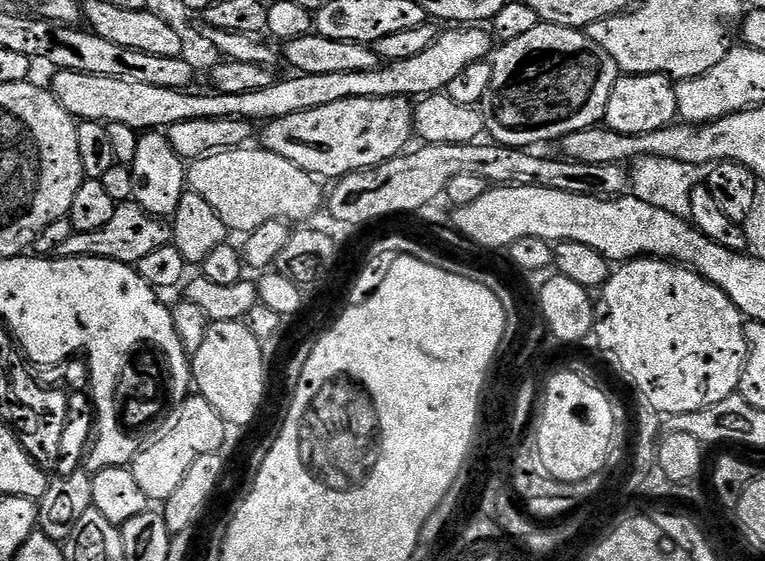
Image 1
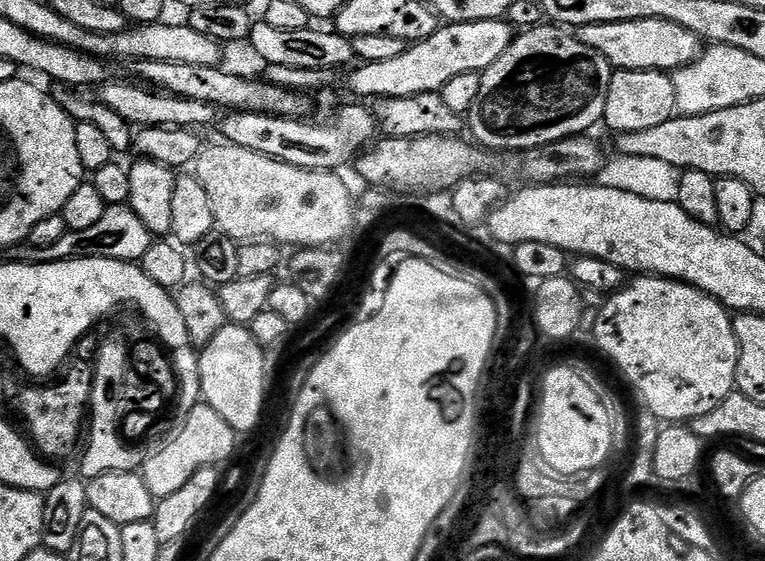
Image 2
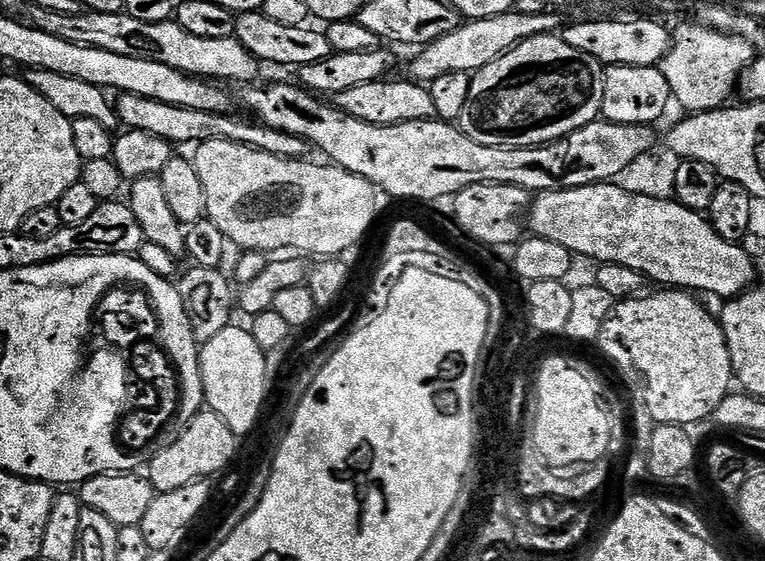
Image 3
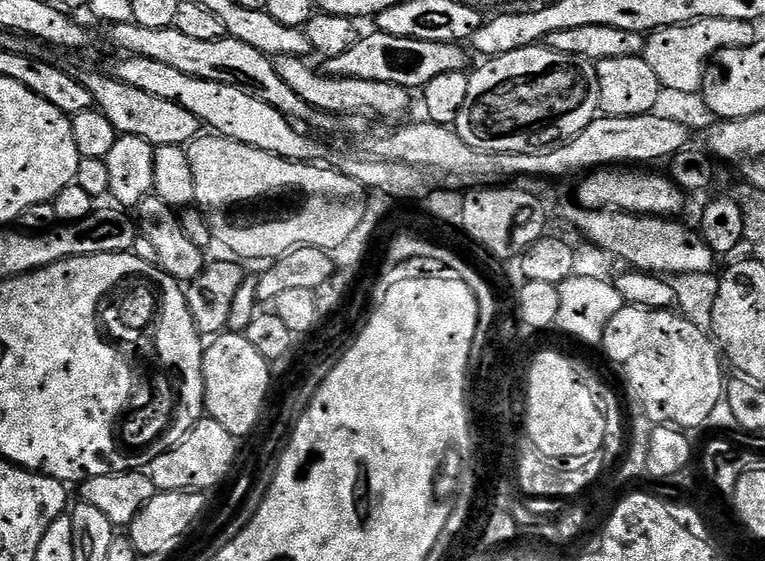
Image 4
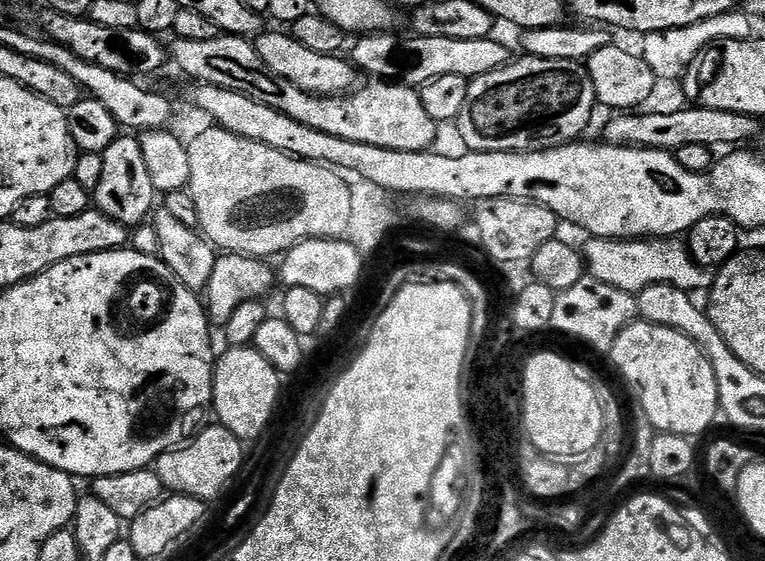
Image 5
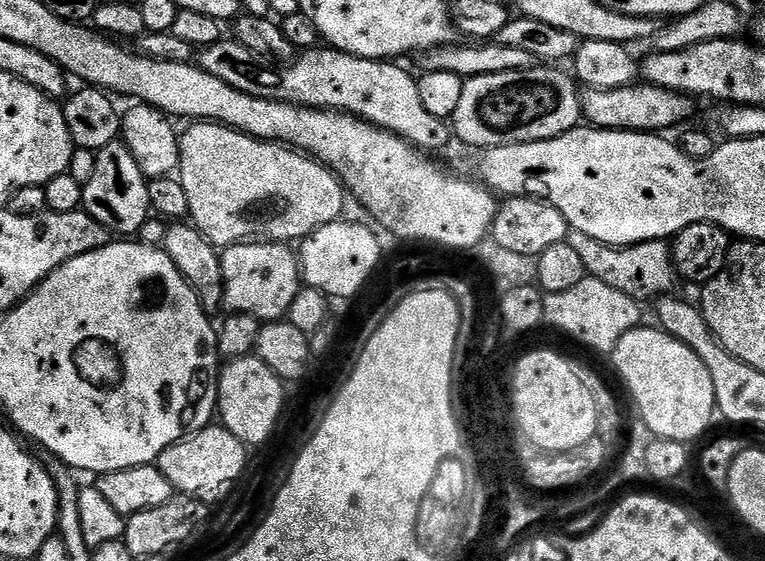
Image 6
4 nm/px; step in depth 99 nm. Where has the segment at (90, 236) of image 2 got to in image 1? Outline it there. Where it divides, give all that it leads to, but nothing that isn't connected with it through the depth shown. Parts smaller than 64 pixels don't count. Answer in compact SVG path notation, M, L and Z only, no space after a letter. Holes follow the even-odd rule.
M134 202L126 204L117 204L114 218L110 218L110 222L106 222L106 226L102 226L102 230L90 230L89 232L73 232L70 238L66 238L66 242L62 246L58 246L56 256L60 258L78 258L85 256L86 258L94 258L95 260L116 260L120 264L136 265L142 262L142 258L154 254L154 250L162 250L172 244L172 229L161 217L151 216L146 210L142 210L142 206L138 206Z

